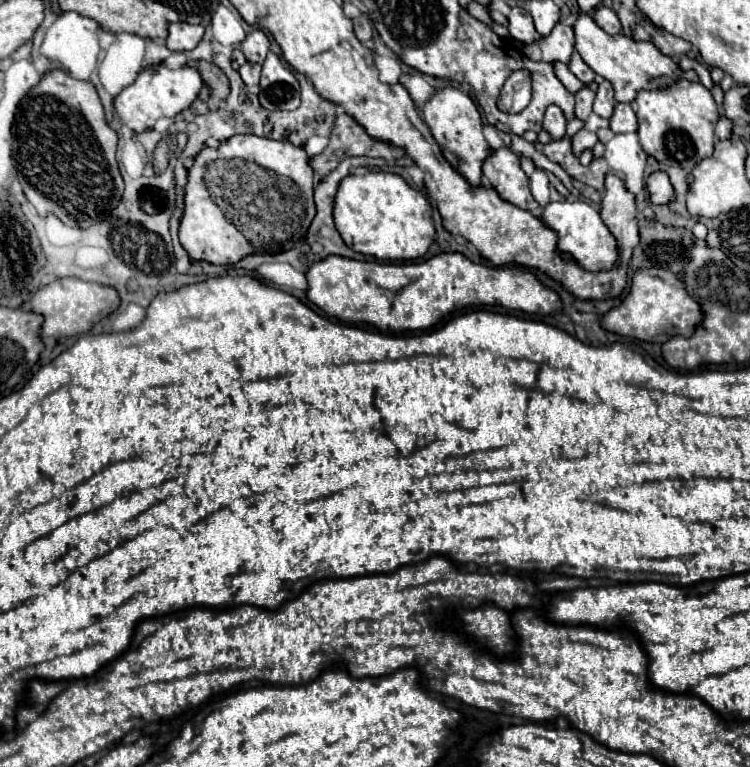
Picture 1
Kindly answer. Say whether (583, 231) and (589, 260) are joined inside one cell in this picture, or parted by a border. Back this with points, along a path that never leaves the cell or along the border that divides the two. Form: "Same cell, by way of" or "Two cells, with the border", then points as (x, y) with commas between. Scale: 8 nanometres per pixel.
Same cell, by way of (590, 260)

